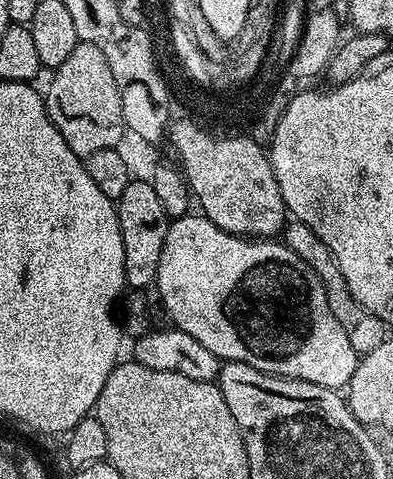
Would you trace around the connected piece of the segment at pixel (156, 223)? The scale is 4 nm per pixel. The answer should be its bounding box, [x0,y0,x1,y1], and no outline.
[117,178,169,289]

